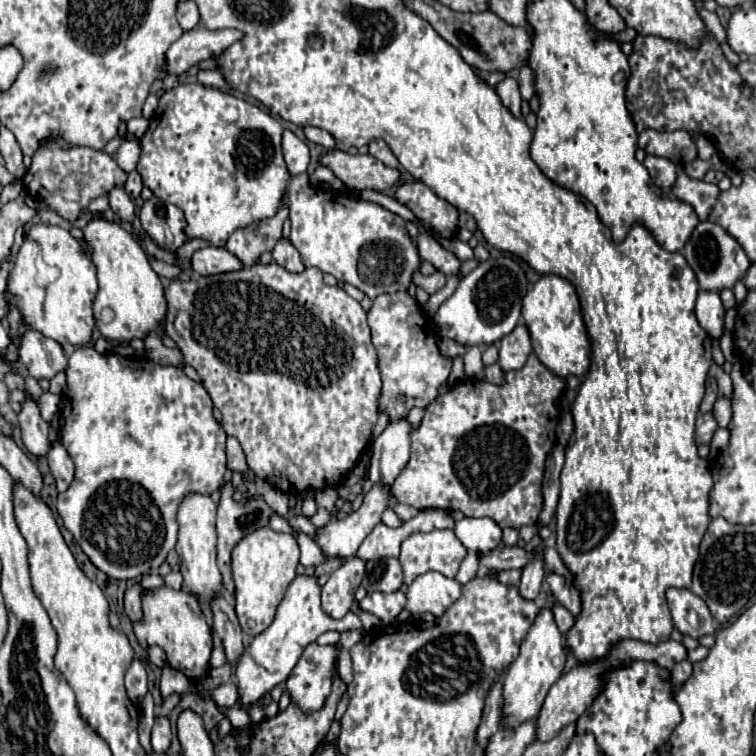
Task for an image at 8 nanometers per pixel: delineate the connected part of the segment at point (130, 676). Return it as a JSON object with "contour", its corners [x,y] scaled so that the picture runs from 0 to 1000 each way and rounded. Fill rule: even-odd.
{"contour":[[[177,872],[167,888],[167,914],[175,930],[185,930],[193,919],[193,885],[185,872]]]}

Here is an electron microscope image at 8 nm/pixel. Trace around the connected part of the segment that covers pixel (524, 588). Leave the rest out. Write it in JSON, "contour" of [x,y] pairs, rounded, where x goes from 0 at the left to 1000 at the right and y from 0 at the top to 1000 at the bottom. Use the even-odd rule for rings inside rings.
{"contour":[[[709,737],[701,747],[696,747],[690,753],[690,766],[688,766],[688,787],[698,795],[712,792],[714,784],[714,774],[717,774],[717,763],[720,763],[720,750],[717,750],[717,737]]]}

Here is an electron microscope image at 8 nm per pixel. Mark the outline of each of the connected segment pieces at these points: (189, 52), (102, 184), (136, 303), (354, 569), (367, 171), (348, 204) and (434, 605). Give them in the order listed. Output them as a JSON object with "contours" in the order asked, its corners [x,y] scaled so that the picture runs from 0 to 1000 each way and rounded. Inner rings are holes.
{"contours":[[[[259,36],[254,41],[246,41],[220,70],[222,94],[241,99],[265,81],[291,75],[304,60],[310,60],[310,54],[317,52],[320,44],[315,44],[315,38],[278,41],[272,36]]],[[[79,184],[56,187],[42,208],[42,218],[32,234],[34,250],[42,261],[56,263],[90,292],[101,292],[106,279],[116,274],[124,261],[143,255],[151,245],[164,245],[167,229],[153,218],[151,208],[119,194],[98,194],[85,200]]],[[[124,290],[114,298],[111,319],[130,356],[132,385],[124,398],[124,419],[135,446],[146,451],[175,451],[175,448],[190,448],[201,438],[217,446],[220,433],[217,380],[212,366],[201,358],[185,321],[180,321],[175,311],[164,306],[156,295],[143,295],[135,290]],[[138,406],[146,406],[151,411],[151,422],[146,427],[138,427],[132,422],[132,409]]],[[[463,737],[437,761],[434,771],[426,776],[426,806],[439,819],[452,819],[463,808],[468,784],[481,763],[481,753],[484,745],[476,737]]],[[[455,200],[429,202],[423,218],[434,221],[458,247],[481,253],[497,250],[508,253],[529,239],[529,226],[505,218],[500,210],[489,205],[463,205]]],[[[394,231],[384,237],[384,295],[386,295],[386,324],[397,332],[399,348],[405,353],[421,353],[426,361],[442,364],[447,372],[474,380],[484,393],[497,396],[505,388],[537,385],[545,374],[545,361],[556,353],[553,329],[548,327],[537,295],[532,287],[511,279],[508,274],[468,263],[452,253],[423,250],[407,242],[407,231]]],[[[561,758],[553,761],[540,776],[540,798],[537,806],[545,813],[571,811],[582,816],[601,795],[606,795],[611,784],[611,774],[603,766],[593,766],[585,758]]]]}

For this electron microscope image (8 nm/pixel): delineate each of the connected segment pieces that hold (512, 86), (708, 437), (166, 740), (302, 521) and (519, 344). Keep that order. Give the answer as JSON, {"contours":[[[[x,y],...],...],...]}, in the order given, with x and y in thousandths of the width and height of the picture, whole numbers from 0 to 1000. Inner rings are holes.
{"contours":[[[[669,102],[664,110],[659,110],[656,115],[656,123],[664,134],[664,139],[680,152],[680,155],[690,155],[690,147],[688,147],[688,120],[685,120],[685,110],[680,102]]],[[[942,546],[934,549],[923,549],[921,554],[921,589],[937,589],[942,583],[944,570],[950,567]]],[[[209,948],[201,964],[201,991],[204,996],[220,996],[225,988],[225,954],[220,948]]],[[[392,684],[392,687],[382,687],[381,690],[390,701],[401,704],[407,709],[415,709],[415,700],[418,700],[418,697],[415,697],[405,684]],[[410,697],[413,697],[413,700],[410,700]]],[[[685,430],[675,443],[669,443],[661,456],[661,475],[659,483],[664,485],[667,493],[672,491],[685,491],[690,488],[690,483],[696,480],[696,472],[704,464],[704,454],[701,454],[701,443],[698,435],[693,430]]]]}

